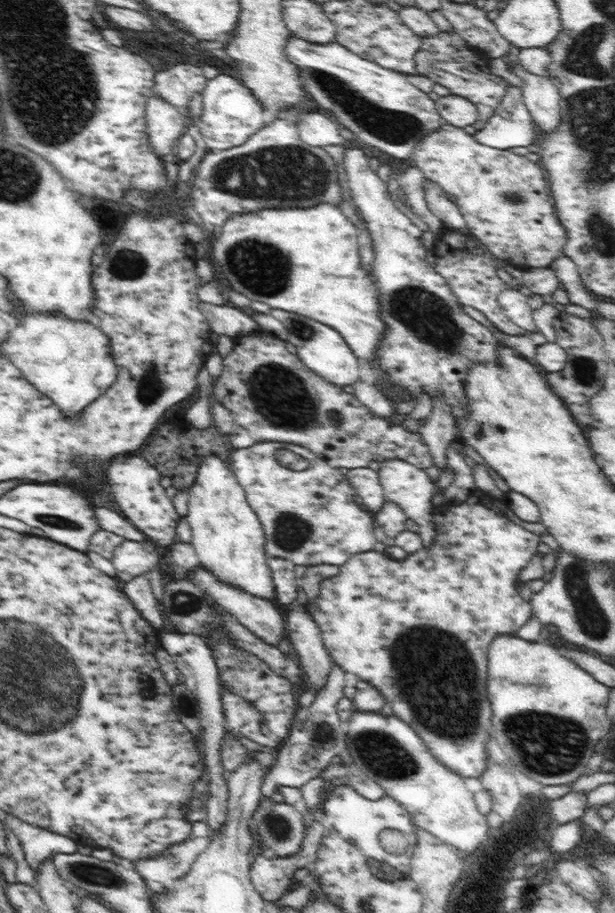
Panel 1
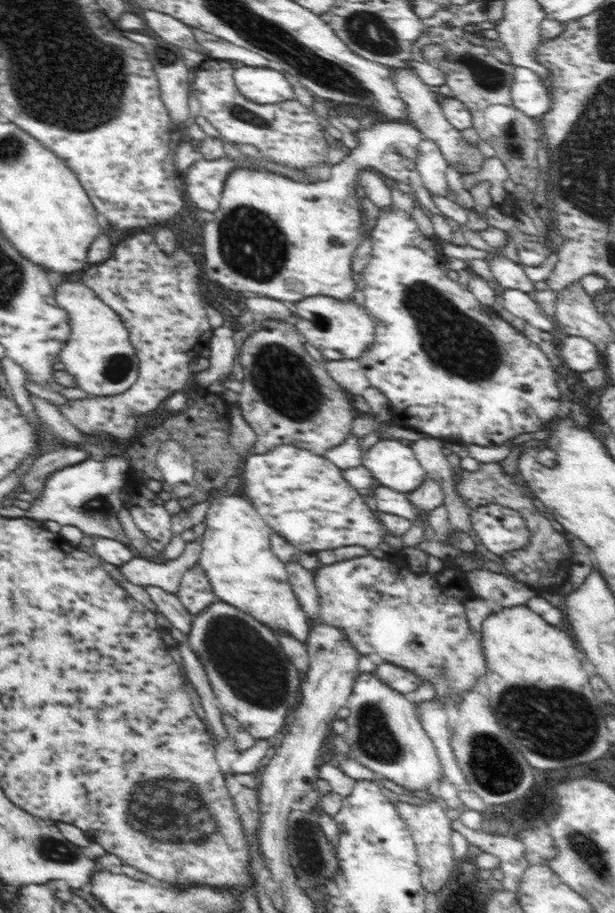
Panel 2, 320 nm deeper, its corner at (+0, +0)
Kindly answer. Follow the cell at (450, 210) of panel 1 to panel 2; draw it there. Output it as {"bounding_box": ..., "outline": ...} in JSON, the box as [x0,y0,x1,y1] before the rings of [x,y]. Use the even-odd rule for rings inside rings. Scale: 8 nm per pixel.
{"bounding_box":[416,139,448,197],"outline":[[[422,139],[416,150],[416,171],[420,173],[424,189],[432,196],[447,197],[448,183],[446,183],[446,170],[448,163],[436,141]]]}

